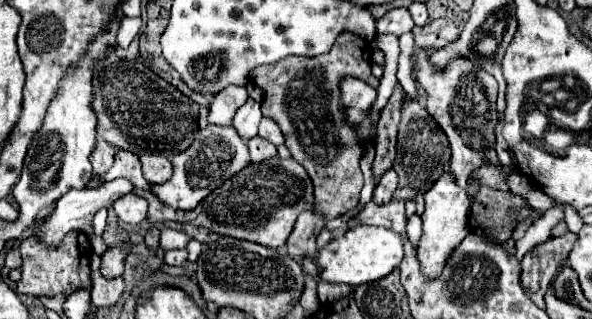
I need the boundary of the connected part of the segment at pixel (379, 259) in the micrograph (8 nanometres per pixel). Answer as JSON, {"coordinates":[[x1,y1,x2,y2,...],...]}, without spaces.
{"coordinates":[[358,224,354,228,348,228,342,236,330,240,322,250,318,250,318,258,316,258,316,266,320,268,318,280,332,282,332,284,360,286,390,274,394,268,398,268,402,256,404,256,402,240,396,232]]}

